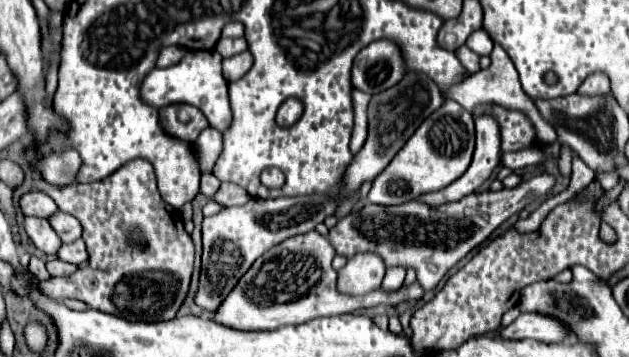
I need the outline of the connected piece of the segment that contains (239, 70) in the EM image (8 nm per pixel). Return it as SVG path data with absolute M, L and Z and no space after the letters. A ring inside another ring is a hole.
M243 51L239 55L223 60L223 75L228 82L237 81L251 69L251 65L253 65L253 55L249 51Z

